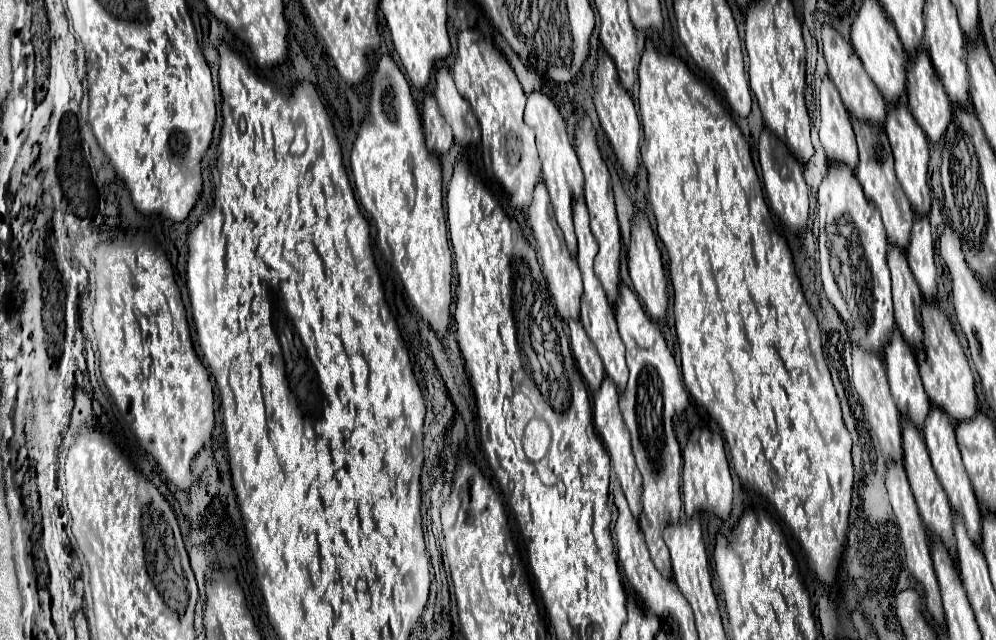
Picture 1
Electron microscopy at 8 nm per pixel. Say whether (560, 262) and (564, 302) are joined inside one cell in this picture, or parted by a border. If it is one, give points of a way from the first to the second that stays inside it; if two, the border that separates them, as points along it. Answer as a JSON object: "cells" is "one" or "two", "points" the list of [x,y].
{"cells":"one","points":[[558,281]]}

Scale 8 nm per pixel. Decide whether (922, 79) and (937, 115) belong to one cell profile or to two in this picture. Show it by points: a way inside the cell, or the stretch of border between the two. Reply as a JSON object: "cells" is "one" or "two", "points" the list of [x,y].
{"cells":"one","points":[[931,95]]}

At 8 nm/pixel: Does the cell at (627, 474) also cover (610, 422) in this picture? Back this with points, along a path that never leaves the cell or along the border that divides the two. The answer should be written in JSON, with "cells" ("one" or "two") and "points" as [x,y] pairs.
{"cells":"one","points":[[623,473],[618,450]]}

